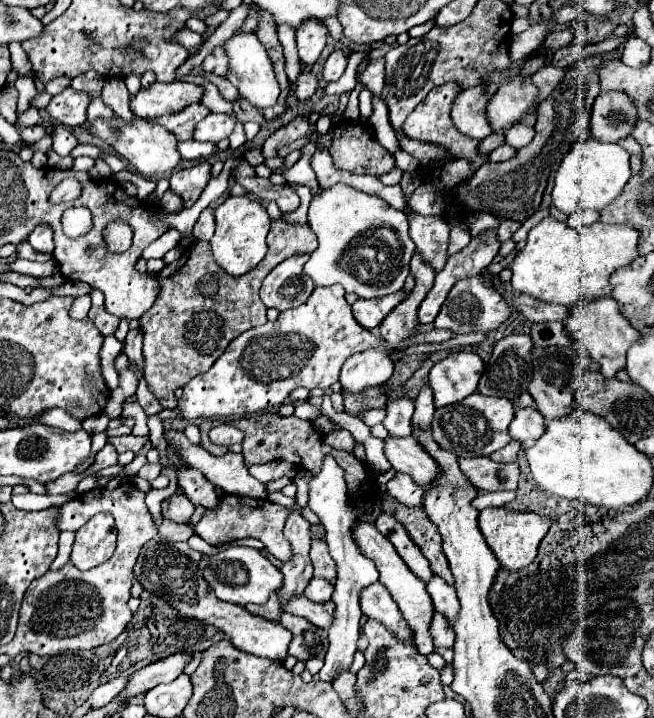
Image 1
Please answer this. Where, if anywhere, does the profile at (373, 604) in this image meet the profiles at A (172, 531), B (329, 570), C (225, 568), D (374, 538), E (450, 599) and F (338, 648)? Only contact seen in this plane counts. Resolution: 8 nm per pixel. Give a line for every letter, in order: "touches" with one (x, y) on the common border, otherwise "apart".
A: apart
B: apart
C: apart
D: touches (397, 607)
E: apart
F: touches (359, 594)

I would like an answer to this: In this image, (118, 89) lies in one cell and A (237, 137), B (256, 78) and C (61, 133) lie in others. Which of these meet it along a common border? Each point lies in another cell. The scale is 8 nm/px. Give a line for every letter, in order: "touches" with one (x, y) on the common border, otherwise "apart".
A: apart
B: apart
C: apart

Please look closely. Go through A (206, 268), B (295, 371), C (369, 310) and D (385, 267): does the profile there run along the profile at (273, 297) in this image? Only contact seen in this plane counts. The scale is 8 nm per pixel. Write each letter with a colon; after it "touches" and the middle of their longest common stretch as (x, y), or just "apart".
A: touches (269, 273)
B: touches (301, 304)
C: apart
D: touches (305, 272)

